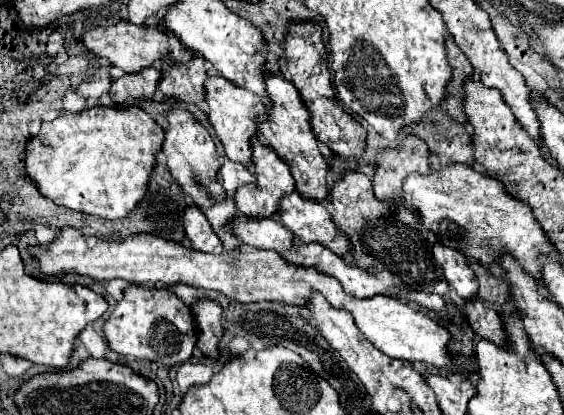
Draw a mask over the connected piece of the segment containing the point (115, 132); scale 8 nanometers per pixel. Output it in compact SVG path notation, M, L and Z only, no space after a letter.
M92 108L82 114L62 114L52 122L42 122L42 130L26 146L26 170L36 182L42 196L58 206L94 214L104 220L120 220L130 216L148 190L150 172L156 168L156 154L162 150L164 130L142 108Z

